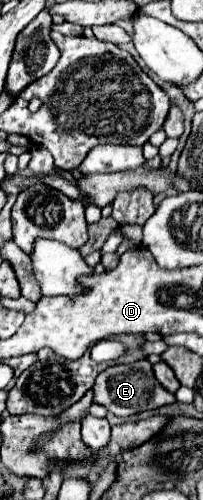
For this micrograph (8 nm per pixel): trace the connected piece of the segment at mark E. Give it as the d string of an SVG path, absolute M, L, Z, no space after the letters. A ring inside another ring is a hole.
M139 360L139 362L133 362L133 364L117 364L117 366L109 366L107 370L103 370L95 380L93 396L95 396L93 398L95 404L105 406L109 412L113 412L115 416L121 416L121 418L177 402L175 394L167 392L157 382L157 378L153 376L153 368L147 360Z

